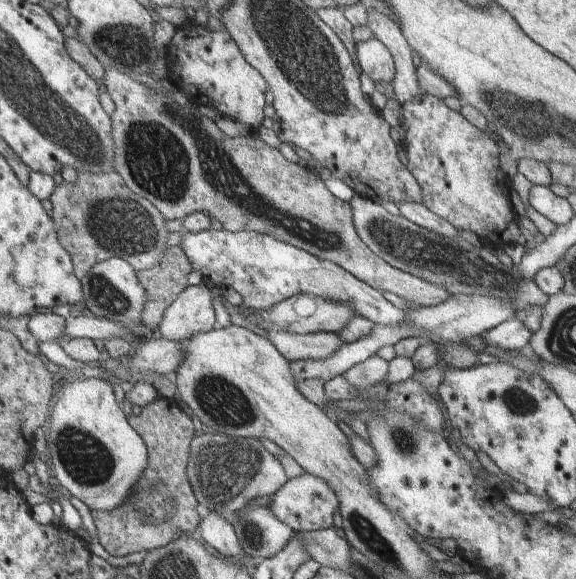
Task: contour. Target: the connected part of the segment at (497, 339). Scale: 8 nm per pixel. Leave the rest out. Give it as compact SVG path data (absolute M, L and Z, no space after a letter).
M513 317L483 331L481 337L487 341L487 345L493 345L497 349L521 351L529 343L532 333L519 319Z

